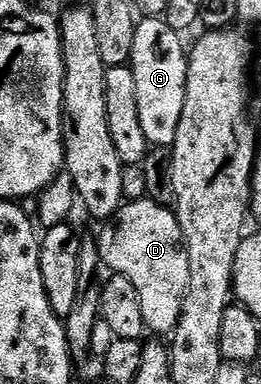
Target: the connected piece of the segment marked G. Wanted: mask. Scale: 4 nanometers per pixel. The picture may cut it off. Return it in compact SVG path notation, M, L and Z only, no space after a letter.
M143 18L136 23L129 66L137 81L137 115L141 118L141 130L145 130L148 145L170 149L175 143L177 126L181 126L181 110L185 110L188 55L184 37L170 29L163 18Z

